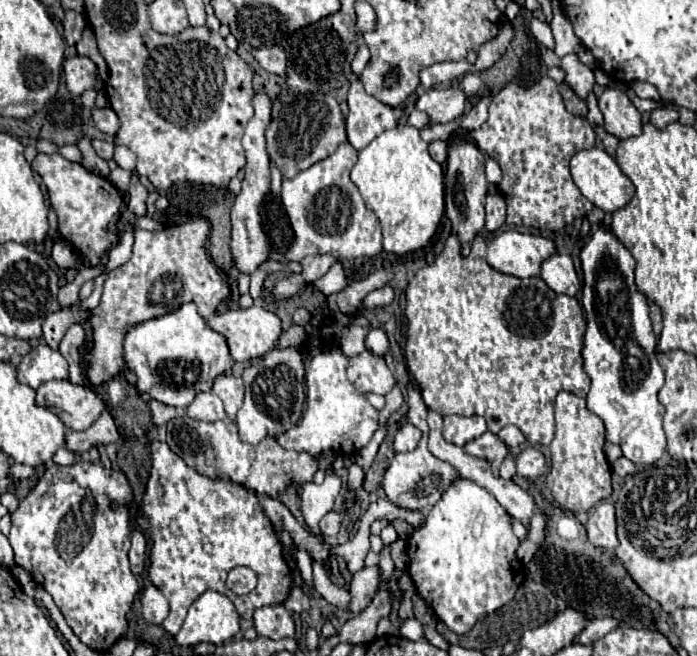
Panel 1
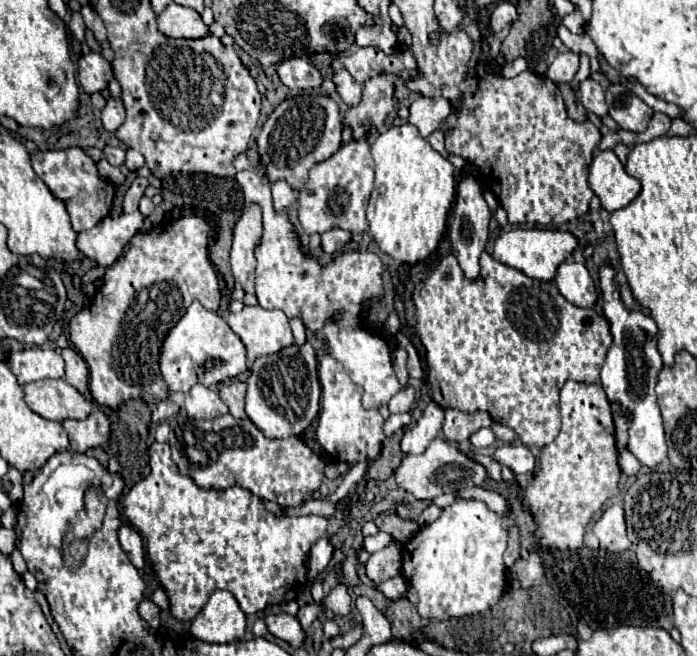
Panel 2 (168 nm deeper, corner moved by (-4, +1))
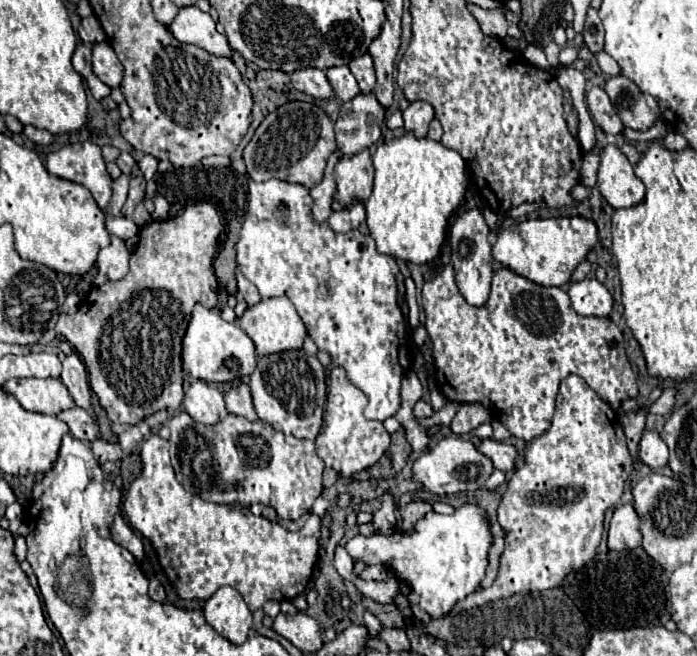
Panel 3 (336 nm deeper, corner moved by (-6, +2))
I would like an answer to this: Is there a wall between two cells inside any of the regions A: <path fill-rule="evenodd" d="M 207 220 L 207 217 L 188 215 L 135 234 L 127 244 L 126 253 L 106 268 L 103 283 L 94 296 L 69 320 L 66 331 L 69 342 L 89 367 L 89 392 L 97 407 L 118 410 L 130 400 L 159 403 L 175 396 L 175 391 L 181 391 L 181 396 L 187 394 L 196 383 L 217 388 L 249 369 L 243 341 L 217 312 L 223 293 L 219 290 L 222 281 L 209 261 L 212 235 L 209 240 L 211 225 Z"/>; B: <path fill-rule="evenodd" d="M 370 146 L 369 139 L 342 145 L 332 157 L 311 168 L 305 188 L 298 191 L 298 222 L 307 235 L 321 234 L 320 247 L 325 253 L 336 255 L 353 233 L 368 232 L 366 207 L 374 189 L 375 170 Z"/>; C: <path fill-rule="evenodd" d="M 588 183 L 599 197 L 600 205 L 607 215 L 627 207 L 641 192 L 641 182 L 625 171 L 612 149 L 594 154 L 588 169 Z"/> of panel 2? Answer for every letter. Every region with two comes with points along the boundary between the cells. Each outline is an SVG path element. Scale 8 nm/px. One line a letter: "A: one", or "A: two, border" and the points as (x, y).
A: two, border (216, 312), (206, 308), (196, 299), (164, 338), (160, 349), (158, 367), (171, 396)
B: two, border (352, 233), (348, 229), (337, 225), (325, 230), (321, 234)
C: one

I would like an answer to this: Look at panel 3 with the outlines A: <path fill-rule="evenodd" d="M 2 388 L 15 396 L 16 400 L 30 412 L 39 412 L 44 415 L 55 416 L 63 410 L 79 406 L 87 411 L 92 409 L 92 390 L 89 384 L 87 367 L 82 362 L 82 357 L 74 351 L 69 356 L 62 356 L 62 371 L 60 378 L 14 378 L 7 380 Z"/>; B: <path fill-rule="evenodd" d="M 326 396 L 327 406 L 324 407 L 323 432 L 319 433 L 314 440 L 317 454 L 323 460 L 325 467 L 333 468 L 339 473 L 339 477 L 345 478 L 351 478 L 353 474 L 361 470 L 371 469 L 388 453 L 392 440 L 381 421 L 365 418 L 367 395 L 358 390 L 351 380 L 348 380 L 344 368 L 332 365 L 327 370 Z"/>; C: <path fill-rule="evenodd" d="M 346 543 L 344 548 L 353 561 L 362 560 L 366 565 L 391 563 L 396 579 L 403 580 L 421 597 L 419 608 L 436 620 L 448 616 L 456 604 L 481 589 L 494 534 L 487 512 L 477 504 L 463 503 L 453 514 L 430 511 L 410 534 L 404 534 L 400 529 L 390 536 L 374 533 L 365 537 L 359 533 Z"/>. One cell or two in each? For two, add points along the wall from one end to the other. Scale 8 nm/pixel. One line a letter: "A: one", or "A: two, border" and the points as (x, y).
A: two, border (60, 378), (69, 392), (76, 405)
B: one
C: one

